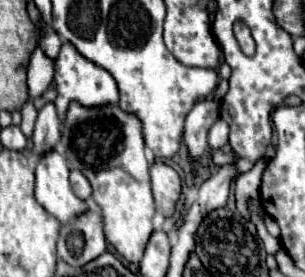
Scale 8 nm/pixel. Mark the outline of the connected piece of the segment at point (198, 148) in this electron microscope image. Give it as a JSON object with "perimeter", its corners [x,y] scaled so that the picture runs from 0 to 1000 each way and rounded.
{"perimeter":[[[649,361],[610,419],[603,513],[630,578],[649,578],[682,542],[682,469],[721,419],[721,375],[702,361]]]}

